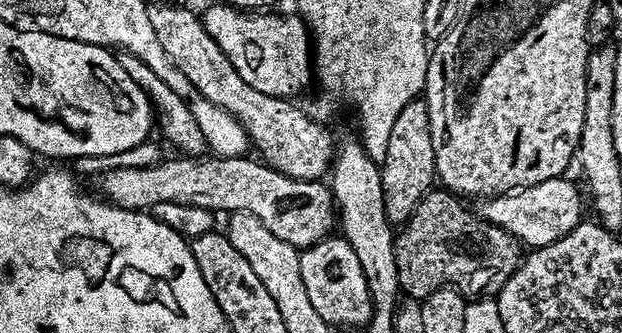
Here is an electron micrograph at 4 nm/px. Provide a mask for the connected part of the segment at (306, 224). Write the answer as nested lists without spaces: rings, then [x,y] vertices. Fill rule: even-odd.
[[[176,157],[157,165],[147,167],[113,167],[101,172],[95,179],[98,193],[108,204],[122,209],[147,211],[162,202],[171,202],[185,206],[205,208],[214,213],[247,213],[255,215],[265,224],[277,239],[282,239],[290,246],[302,251],[313,243],[323,240],[337,223],[337,210],[330,186],[324,182],[297,180],[286,173],[279,173],[271,166],[257,160],[242,157],[205,157],[195,160],[188,157]]]

